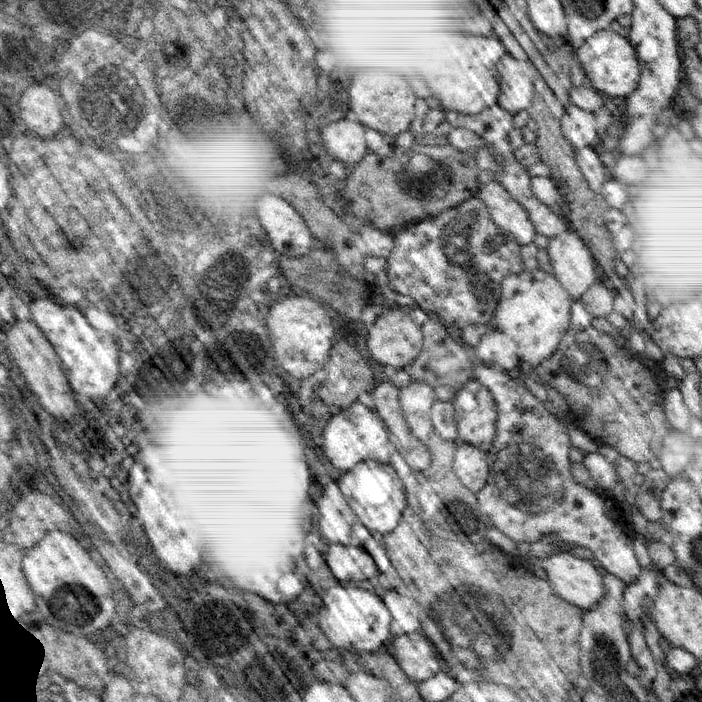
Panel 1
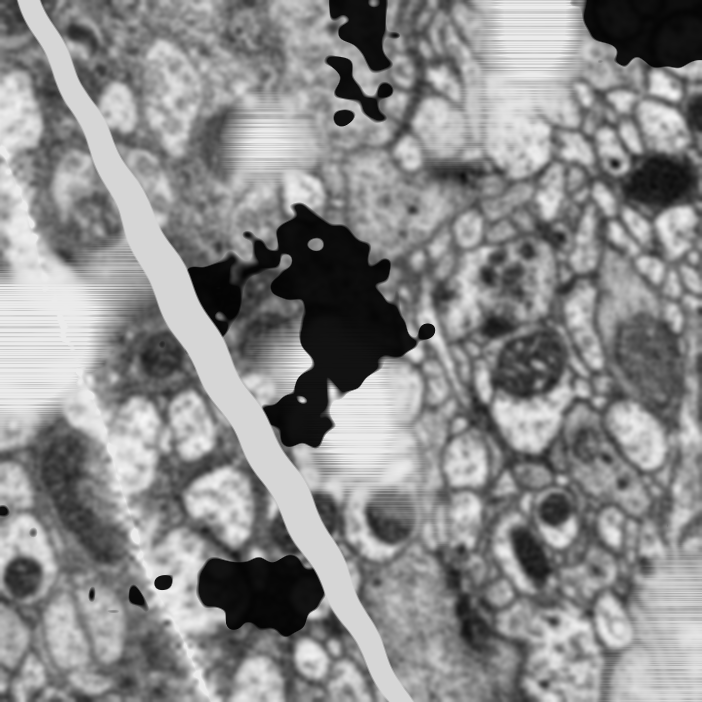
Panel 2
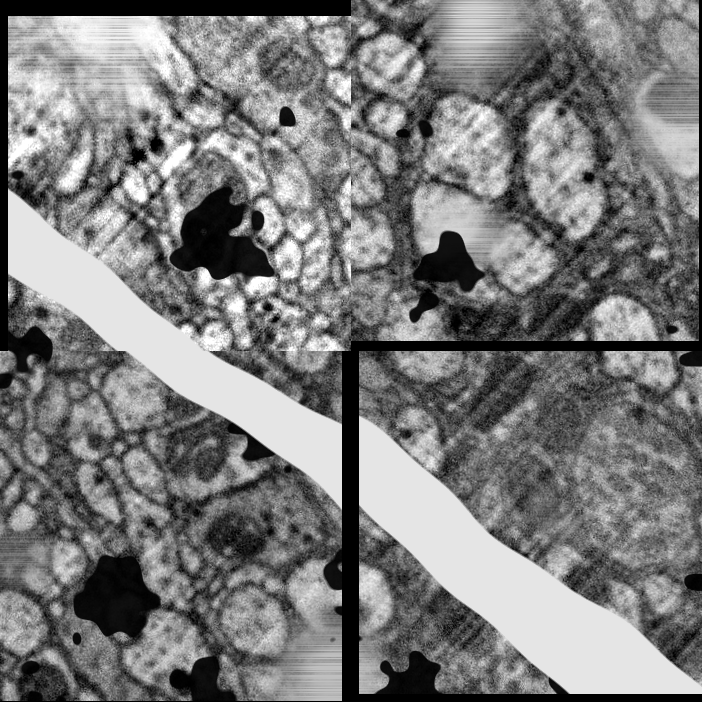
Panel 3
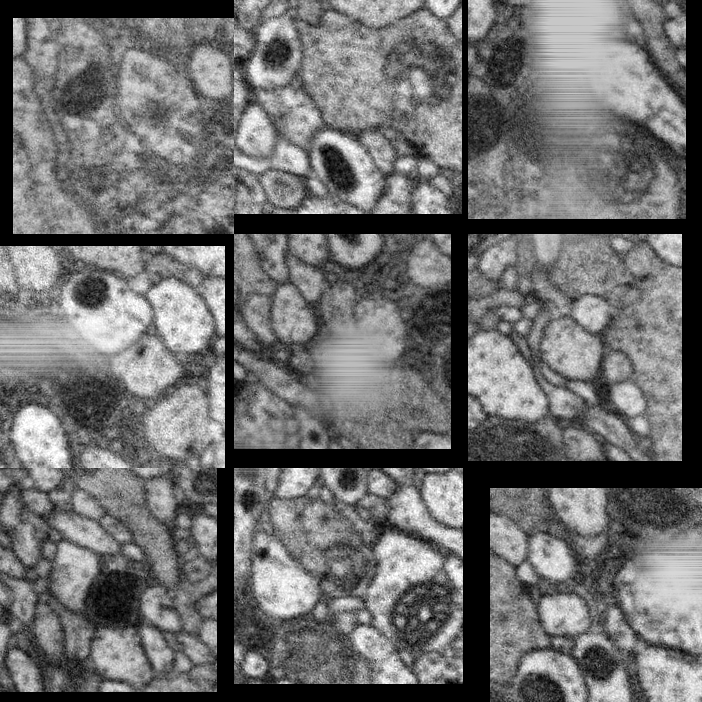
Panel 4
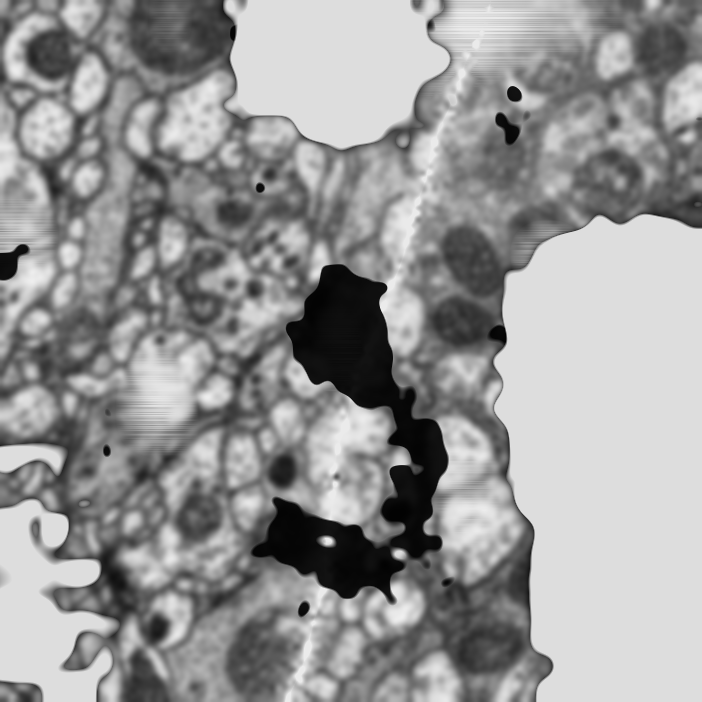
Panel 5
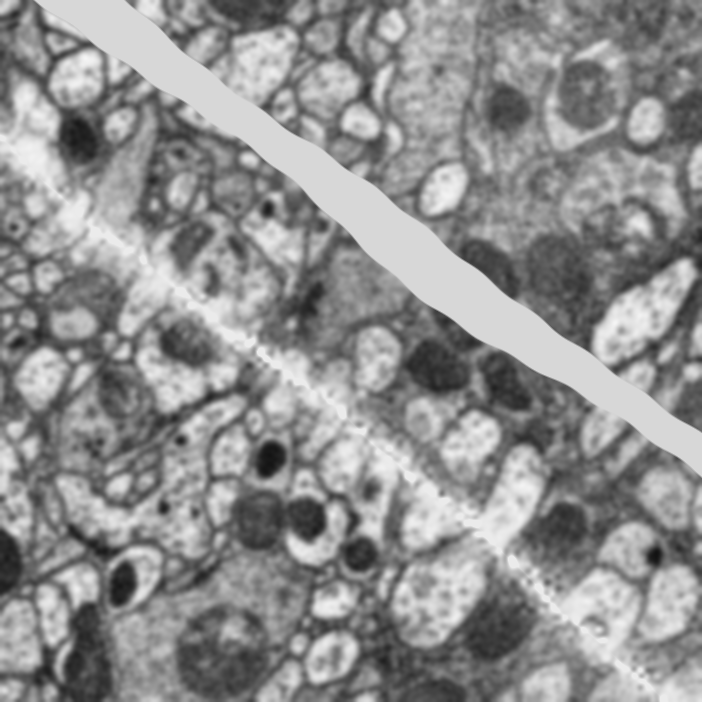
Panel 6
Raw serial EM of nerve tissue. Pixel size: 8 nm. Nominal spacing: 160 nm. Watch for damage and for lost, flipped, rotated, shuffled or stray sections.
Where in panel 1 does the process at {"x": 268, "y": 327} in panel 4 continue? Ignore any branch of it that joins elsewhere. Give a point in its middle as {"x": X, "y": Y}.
{"x": 416, "y": 400}

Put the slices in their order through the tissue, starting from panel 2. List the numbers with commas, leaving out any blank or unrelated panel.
2, 4, 6, 5, 1, 3

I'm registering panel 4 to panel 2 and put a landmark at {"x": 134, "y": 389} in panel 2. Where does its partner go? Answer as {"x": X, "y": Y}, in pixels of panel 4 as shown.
{"x": 525, "y": 19}

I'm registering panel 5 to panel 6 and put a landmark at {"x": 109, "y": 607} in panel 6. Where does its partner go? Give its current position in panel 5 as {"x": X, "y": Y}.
{"x": 154, "y": 643}

